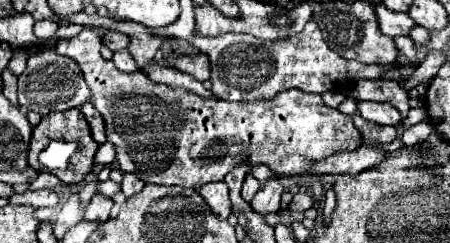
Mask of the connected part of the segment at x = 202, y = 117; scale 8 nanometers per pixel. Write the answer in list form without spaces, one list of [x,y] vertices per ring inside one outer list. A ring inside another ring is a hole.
[[[84,29],[70,39],[60,39],[56,43],[56,51],[60,55],[72,57],[80,65],[86,85],[92,89],[90,103],[104,117],[108,141],[116,147],[116,161],[120,165],[120,171],[136,173],[144,183],[200,189],[204,183],[222,181],[224,175],[244,159],[248,159],[250,165],[266,163],[278,175],[302,175],[308,173],[310,161],[324,159],[338,151],[354,151],[362,145],[362,137],[352,119],[338,109],[324,105],[316,93],[300,93],[298,89],[288,89],[288,93],[278,93],[272,101],[252,103],[230,103],[216,97],[204,99],[194,93],[186,93],[178,101],[164,103],[160,99],[160,93],[154,89],[154,83],[150,83],[142,71],[118,71],[112,61],[106,61],[100,55],[100,35],[92,29]]]

